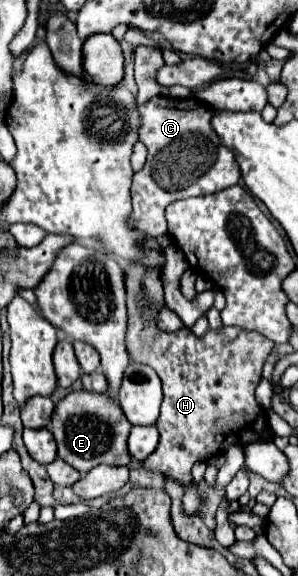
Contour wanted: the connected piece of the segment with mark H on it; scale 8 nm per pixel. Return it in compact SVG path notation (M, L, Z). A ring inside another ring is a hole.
M127 264L125 286L129 312L127 352L133 362L147 364L157 372L165 394L161 416L155 424L161 440L157 450L143 462L143 468L191 484L193 464L221 456L237 444L271 442L267 418L255 400L255 388L273 342L257 332L229 326L221 326L219 330L209 328L203 338L197 338L191 330L163 332L157 326L157 316L165 308L159 266L143 268L143 264ZM249 428L253 428L253 436L237 436Z

